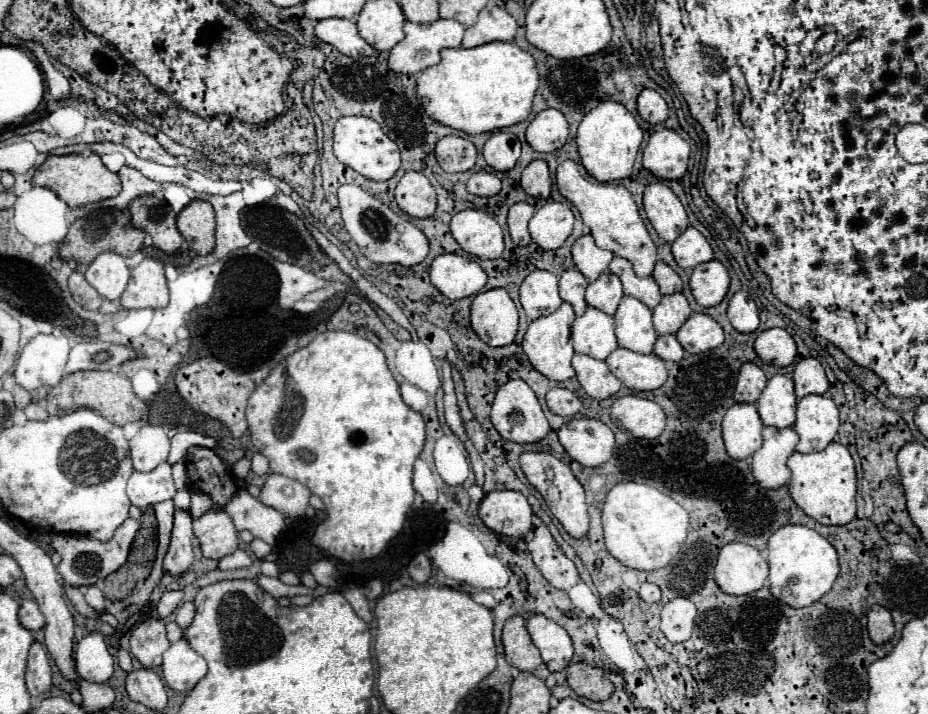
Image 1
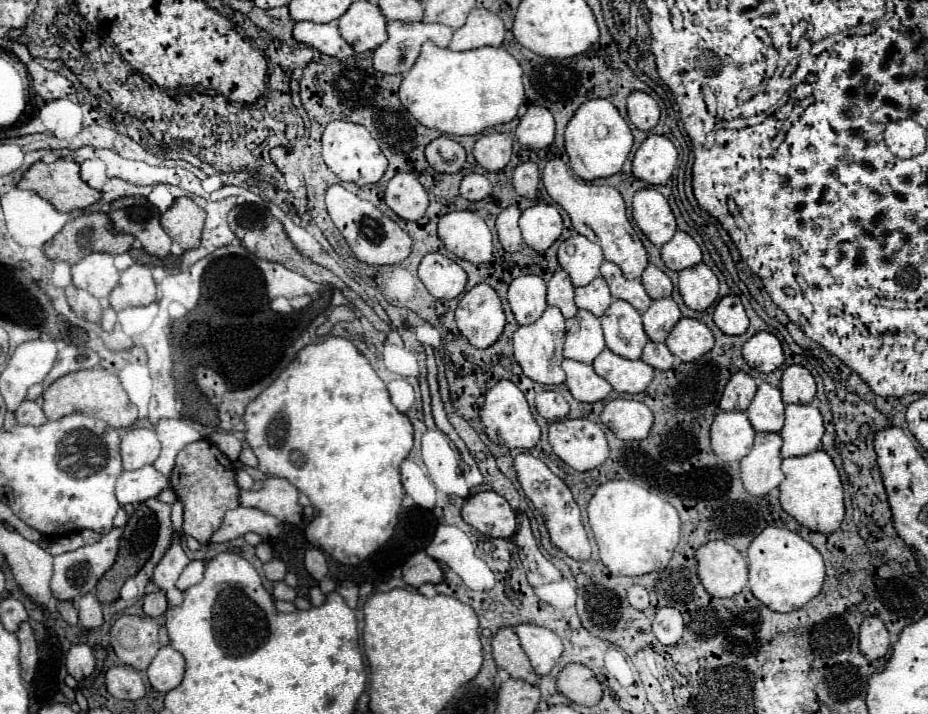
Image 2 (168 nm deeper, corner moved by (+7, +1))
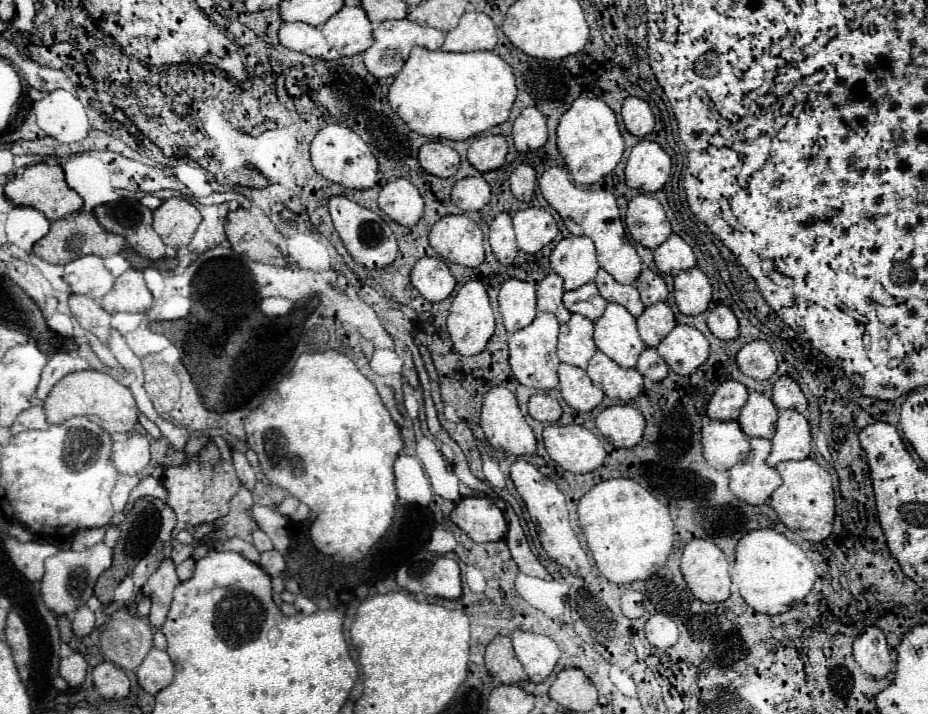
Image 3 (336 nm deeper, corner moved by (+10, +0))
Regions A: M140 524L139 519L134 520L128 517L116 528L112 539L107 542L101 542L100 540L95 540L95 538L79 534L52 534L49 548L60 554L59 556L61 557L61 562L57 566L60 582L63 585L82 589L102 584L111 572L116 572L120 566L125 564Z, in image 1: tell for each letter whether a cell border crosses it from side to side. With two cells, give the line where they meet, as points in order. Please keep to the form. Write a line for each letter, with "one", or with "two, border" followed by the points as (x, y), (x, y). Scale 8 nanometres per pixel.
A: one

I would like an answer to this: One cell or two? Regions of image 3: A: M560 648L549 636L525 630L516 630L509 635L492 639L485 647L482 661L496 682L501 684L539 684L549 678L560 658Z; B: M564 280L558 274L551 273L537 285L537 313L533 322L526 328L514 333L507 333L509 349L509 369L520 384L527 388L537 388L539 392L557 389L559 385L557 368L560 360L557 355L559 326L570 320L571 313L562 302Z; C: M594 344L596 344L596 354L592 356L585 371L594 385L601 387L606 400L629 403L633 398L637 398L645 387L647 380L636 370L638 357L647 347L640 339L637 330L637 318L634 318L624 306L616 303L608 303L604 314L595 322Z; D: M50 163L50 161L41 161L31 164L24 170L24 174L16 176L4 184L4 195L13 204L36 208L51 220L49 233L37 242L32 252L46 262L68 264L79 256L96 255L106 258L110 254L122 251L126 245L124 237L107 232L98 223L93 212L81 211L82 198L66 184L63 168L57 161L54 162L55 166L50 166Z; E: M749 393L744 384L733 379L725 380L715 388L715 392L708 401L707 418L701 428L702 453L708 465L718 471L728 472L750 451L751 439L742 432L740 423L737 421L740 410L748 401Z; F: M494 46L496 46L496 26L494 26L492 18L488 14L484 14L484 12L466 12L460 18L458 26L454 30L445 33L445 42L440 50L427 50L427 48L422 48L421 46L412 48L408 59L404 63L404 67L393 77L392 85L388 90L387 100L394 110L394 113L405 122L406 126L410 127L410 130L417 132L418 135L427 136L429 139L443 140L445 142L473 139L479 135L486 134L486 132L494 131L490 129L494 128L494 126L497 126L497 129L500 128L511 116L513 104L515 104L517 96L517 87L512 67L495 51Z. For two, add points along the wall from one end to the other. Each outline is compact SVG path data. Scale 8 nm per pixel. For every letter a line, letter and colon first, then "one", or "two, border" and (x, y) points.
A: two, border (510, 636), (513, 651), (527, 675), (528, 682)
B: two, border (538, 312), (550, 312), (560, 324)
C: two, border (597, 351), (602, 351), (622, 367), (635, 367)
D: two, border (80, 211), (67, 214), (51, 222)
E: two, border (707, 418), (722, 420), (736, 420)
F: two, border (441, 49), (445, 51), (494, 51)

